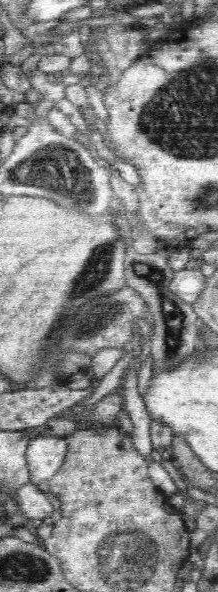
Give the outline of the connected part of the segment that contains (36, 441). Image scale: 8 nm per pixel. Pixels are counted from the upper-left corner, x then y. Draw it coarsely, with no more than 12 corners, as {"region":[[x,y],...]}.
{"region":[[37,436],[25,455],[30,484],[52,478],[63,466],[65,438]]}

